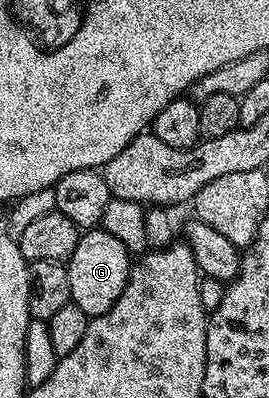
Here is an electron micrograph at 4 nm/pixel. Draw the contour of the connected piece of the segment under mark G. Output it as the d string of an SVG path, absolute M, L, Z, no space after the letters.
M99 226L79 235L76 250L72 250L65 266L70 283L70 303L80 306L86 316L93 318L107 312L116 298L120 298L130 277L132 253L126 249L124 242L112 238L112 234Z

